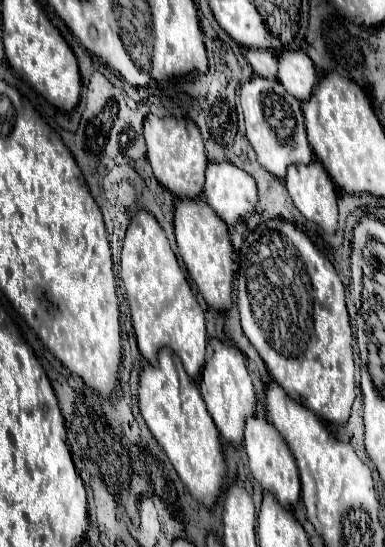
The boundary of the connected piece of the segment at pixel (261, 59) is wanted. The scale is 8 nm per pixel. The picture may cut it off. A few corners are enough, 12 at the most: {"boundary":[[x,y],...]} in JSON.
{"boundary":[[244,50],[256,74],[276,78],[278,60],[270,50]]}

